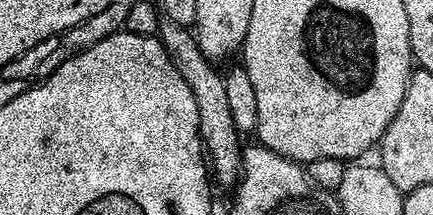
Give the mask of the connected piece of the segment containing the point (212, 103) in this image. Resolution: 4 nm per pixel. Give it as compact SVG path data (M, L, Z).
M164 19L159 26L158 38L165 46L165 54L169 54L173 66L177 66L177 74L181 74L181 78L185 78L185 83L189 85L189 90L193 90L193 98L197 102L199 138L203 141L206 155L209 157L214 183L234 185L239 179L239 169L243 166L243 148L241 143L239 144L241 133L233 126L233 114L229 111L224 73L218 72L215 69L218 67L212 60L201 54L201 46L197 46L191 28L177 26L177 22Z

